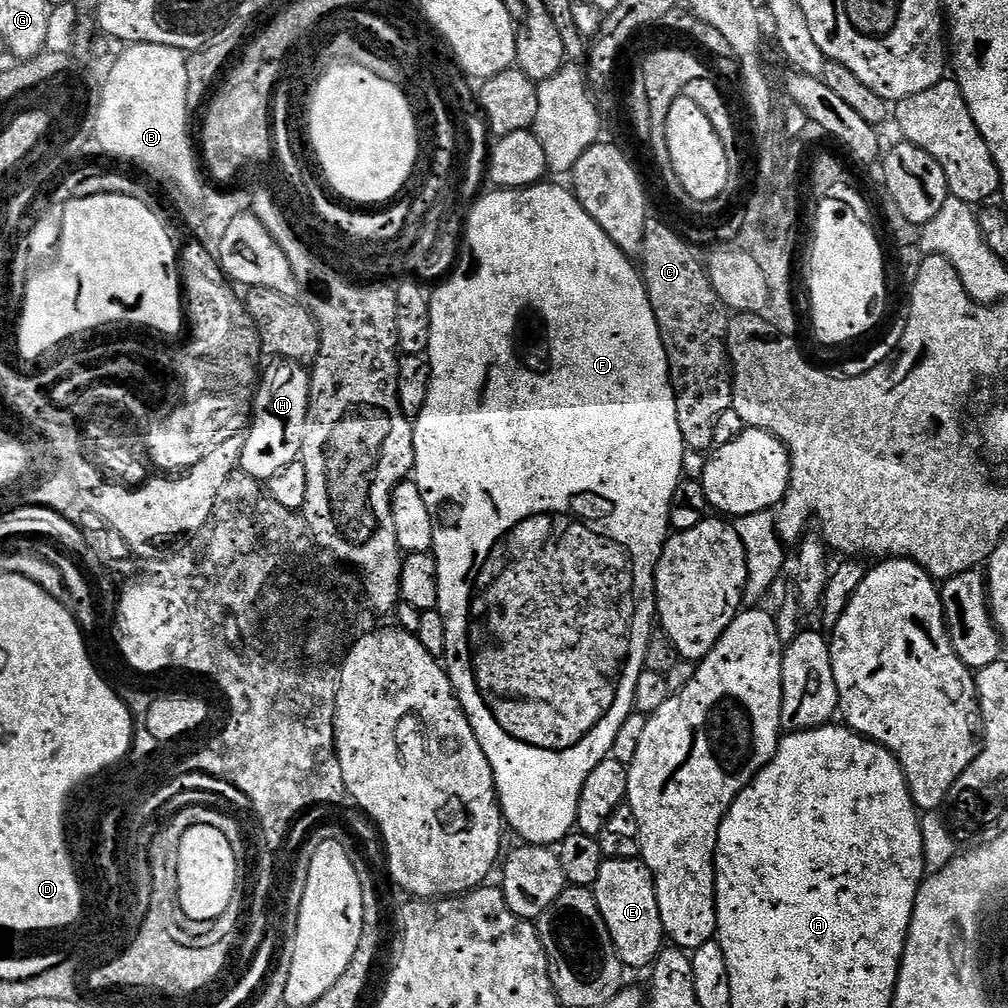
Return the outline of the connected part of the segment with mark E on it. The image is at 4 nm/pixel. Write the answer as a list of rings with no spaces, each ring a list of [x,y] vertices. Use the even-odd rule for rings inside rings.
[[[605,859],[594,885],[598,910],[625,969],[647,969],[666,944],[662,918],[658,914],[656,883],[644,861]]]

